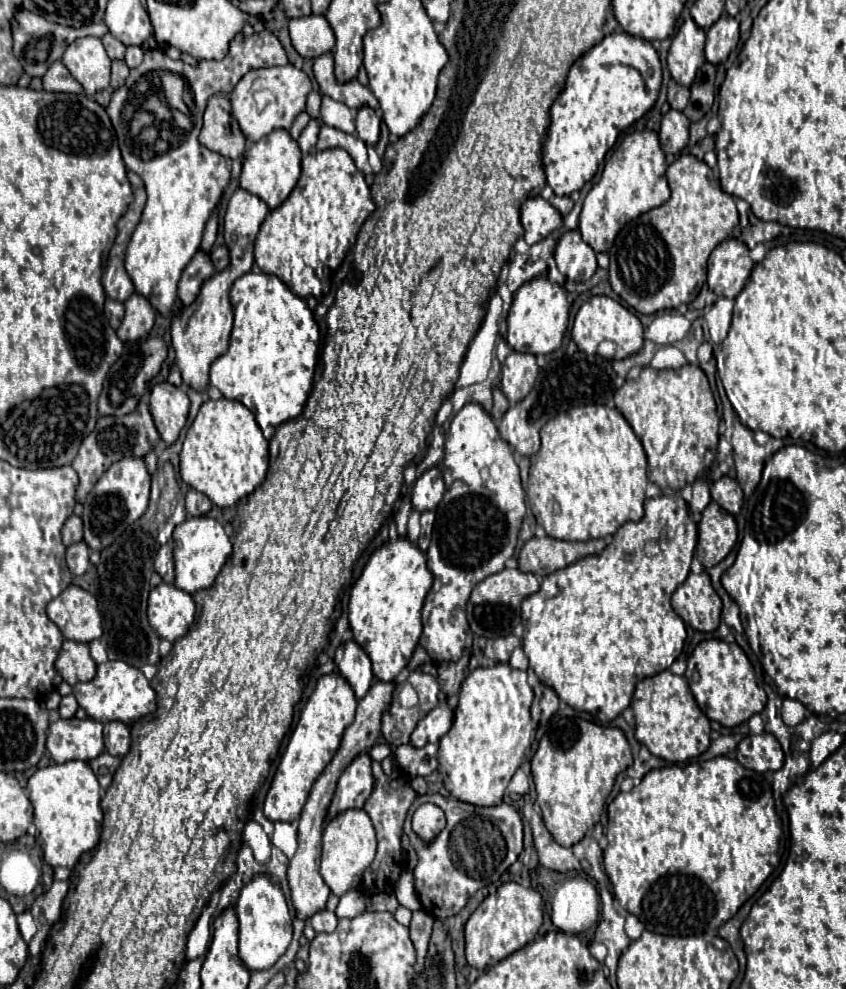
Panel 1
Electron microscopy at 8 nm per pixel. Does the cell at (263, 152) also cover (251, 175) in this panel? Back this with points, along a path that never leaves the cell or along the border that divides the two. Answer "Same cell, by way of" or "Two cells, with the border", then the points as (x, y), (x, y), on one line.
Same cell, by way of (259, 164)

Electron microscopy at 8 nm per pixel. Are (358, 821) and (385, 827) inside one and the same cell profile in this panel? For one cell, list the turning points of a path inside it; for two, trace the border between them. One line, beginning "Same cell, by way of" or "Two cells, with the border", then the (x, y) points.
Two cells, with the border (360, 888), (364, 872), (374, 861), (377, 852), (376, 831), (370, 816), (363, 809)

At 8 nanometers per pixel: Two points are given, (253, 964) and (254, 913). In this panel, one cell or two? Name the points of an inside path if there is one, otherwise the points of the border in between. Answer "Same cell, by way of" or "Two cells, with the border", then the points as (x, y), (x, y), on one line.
Same cell, by way of (249, 951), (260, 931)

